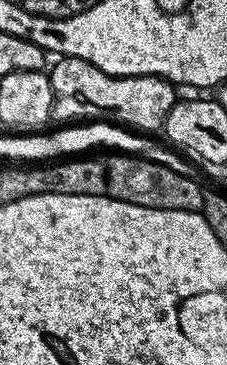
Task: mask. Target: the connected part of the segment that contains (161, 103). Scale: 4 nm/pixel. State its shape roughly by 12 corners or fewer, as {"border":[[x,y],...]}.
{"border":[[60,57],[52,119],[159,132],[178,102],[157,75]]}

